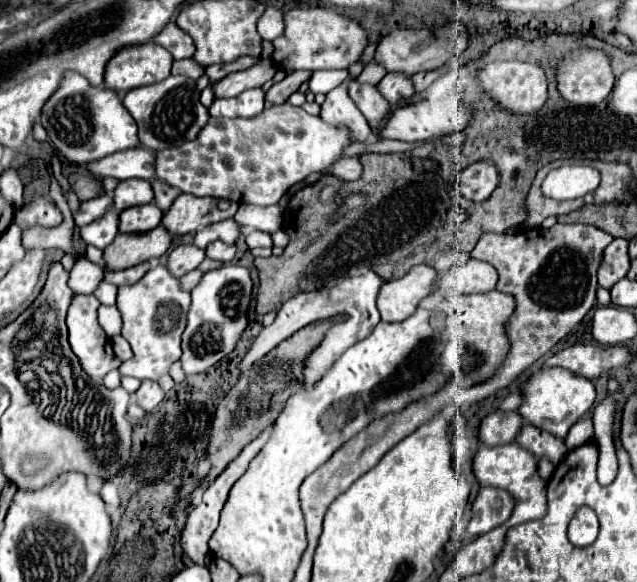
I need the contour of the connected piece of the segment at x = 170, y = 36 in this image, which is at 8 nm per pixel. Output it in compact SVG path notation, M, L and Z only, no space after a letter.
M175 22L167 24L167 28L165 28L159 36L155 36L153 42L159 44L159 46L163 46L163 48L167 48L167 50L173 54L175 60L191 58L193 52L195 52L195 50L193 50L195 46L193 46L191 36L187 36L181 28L177 28Z

